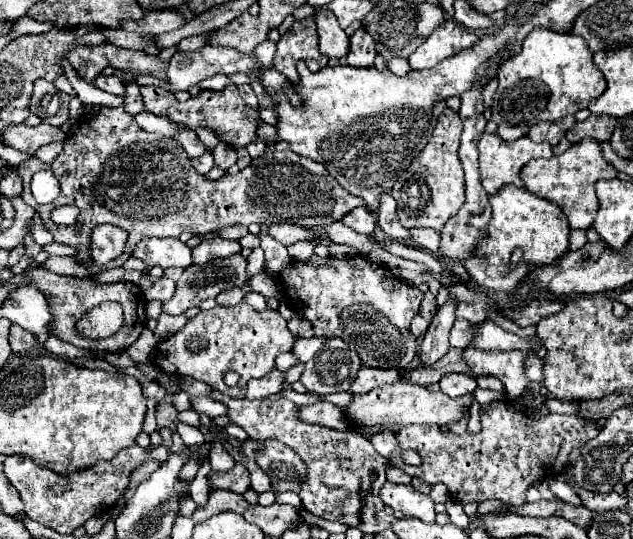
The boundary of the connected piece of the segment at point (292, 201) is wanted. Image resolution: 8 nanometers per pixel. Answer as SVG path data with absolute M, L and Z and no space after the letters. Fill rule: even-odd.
M123 106L101 108L99 114L82 120L81 126L68 137L61 154L52 163L31 158L19 166L19 174L23 174L21 196L29 206L35 206L35 212L53 234L55 242L77 248L77 258L93 274L101 272L101 266L91 260L91 230L99 224L113 224L129 234L125 256L103 266L117 268L133 254L139 240L151 236L179 238L183 232L205 234L235 224L325 226L327 218L337 222L353 208L367 206L363 198L343 190L319 162L291 154L285 142L269 144L265 154L255 158L247 168L239 170L235 176L225 174L213 182L195 172L191 158L177 140L145 132ZM45 169L51 169L59 180L59 196L51 204L35 204L29 188L31 176ZM61 204L75 204L79 208L77 224L57 226L51 222L51 210Z

